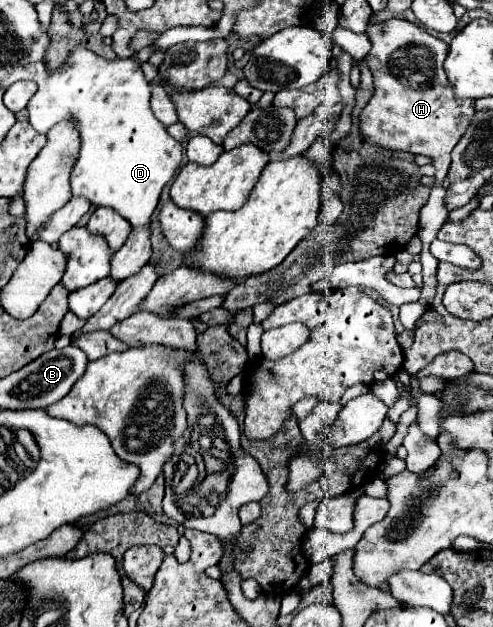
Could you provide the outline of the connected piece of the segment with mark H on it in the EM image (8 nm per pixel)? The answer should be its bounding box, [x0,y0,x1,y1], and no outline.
[359,18,475,308]

